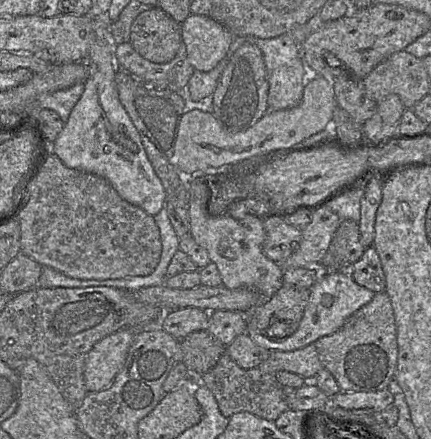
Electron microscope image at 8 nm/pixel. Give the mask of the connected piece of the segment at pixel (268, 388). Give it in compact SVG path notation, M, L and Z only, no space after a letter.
M226 353L210 371L201 376L201 383L212 392L220 412L226 418L235 413L250 412L260 418L275 421L289 409L286 389L278 383L275 375L263 373L258 367L243 369Z

